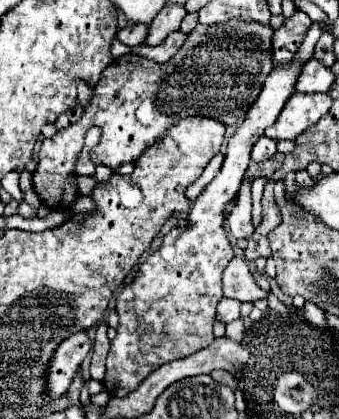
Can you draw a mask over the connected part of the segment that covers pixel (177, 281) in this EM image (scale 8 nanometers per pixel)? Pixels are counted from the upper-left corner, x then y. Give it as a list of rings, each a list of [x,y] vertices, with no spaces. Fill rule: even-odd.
[[[290,59],[272,69],[272,75],[268,75],[264,83],[264,91],[250,107],[244,123],[230,137],[222,169],[194,201],[188,227],[172,229],[162,239],[160,249],[148,255],[140,265],[134,281],[118,295],[116,311],[120,315],[120,325],[106,359],[106,377],[102,381],[112,397],[126,397],[160,365],[196,353],[214,341],[212,323],[216,305],[222,299],[222,271],[234,257],[234,247],[224,229],[224,207],[238,193],[250,163],[252,145],[262,137],[264,129],[278,119],[282,107],[294,95],[302,67],[304,61]]]

